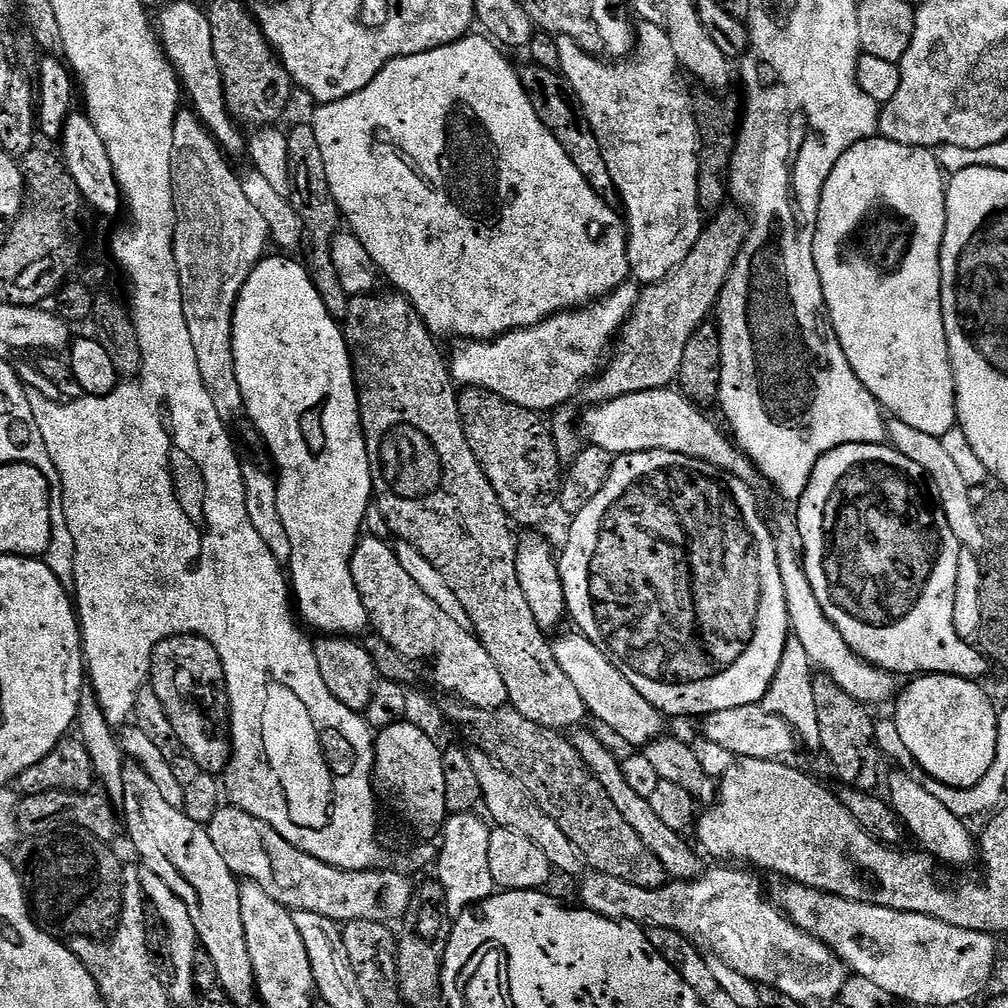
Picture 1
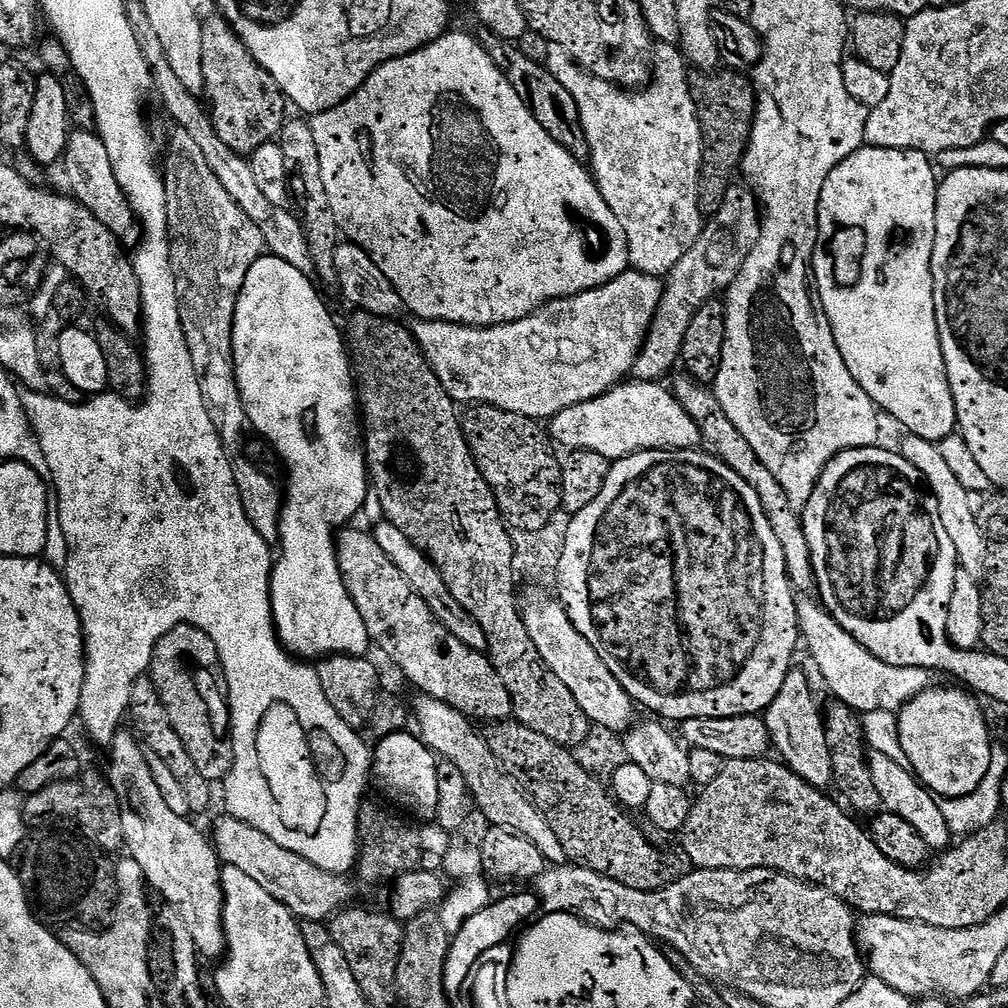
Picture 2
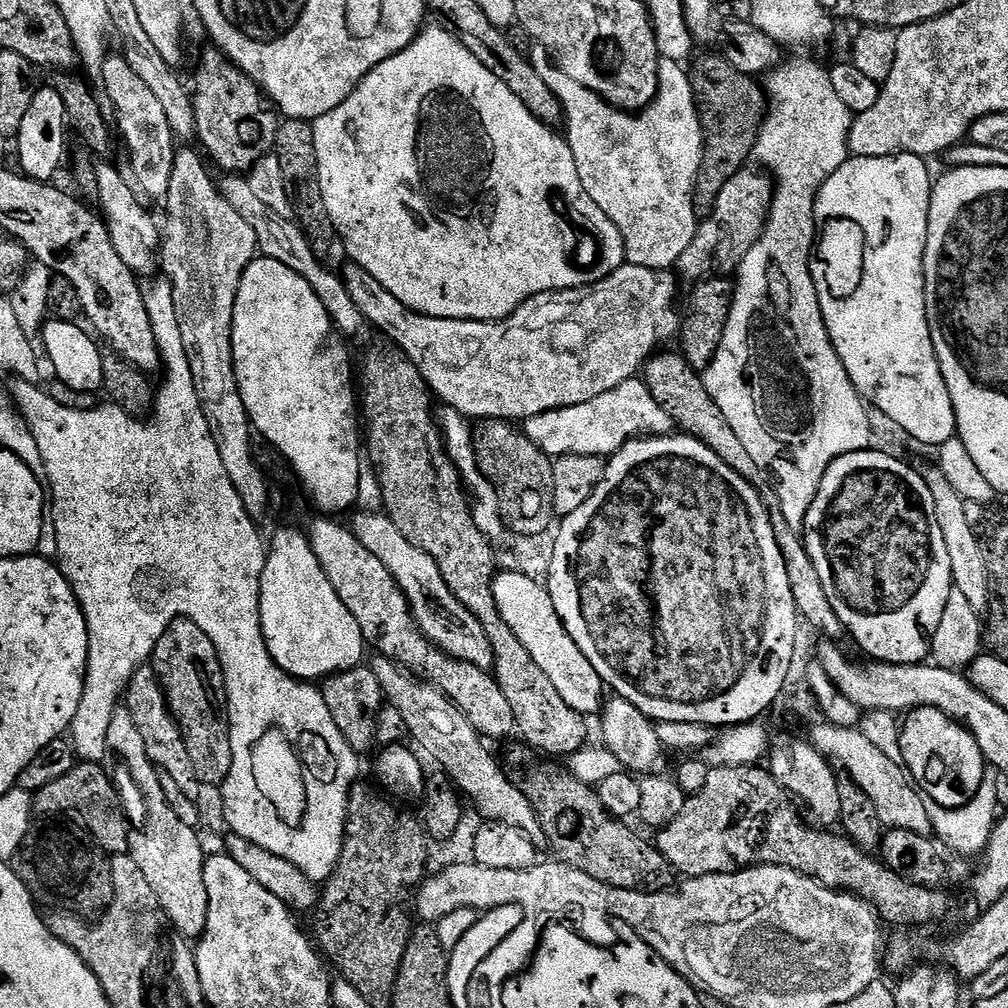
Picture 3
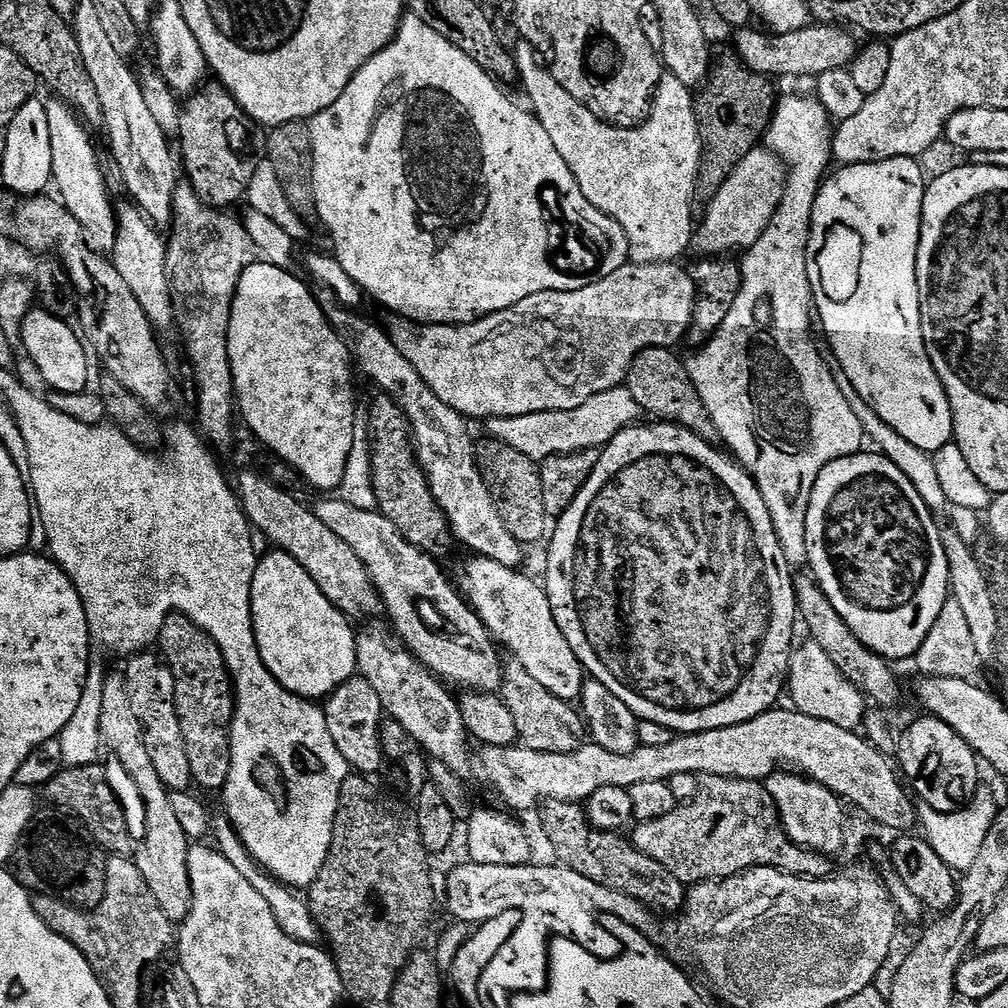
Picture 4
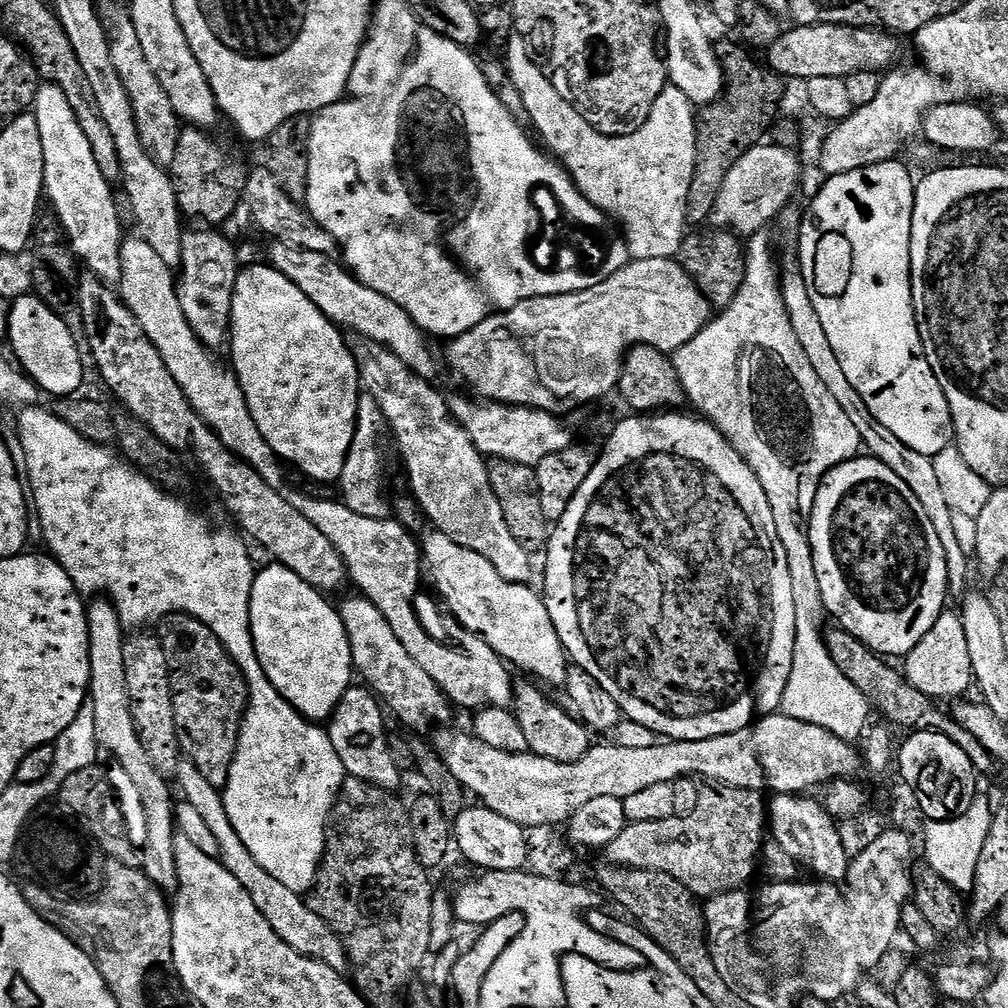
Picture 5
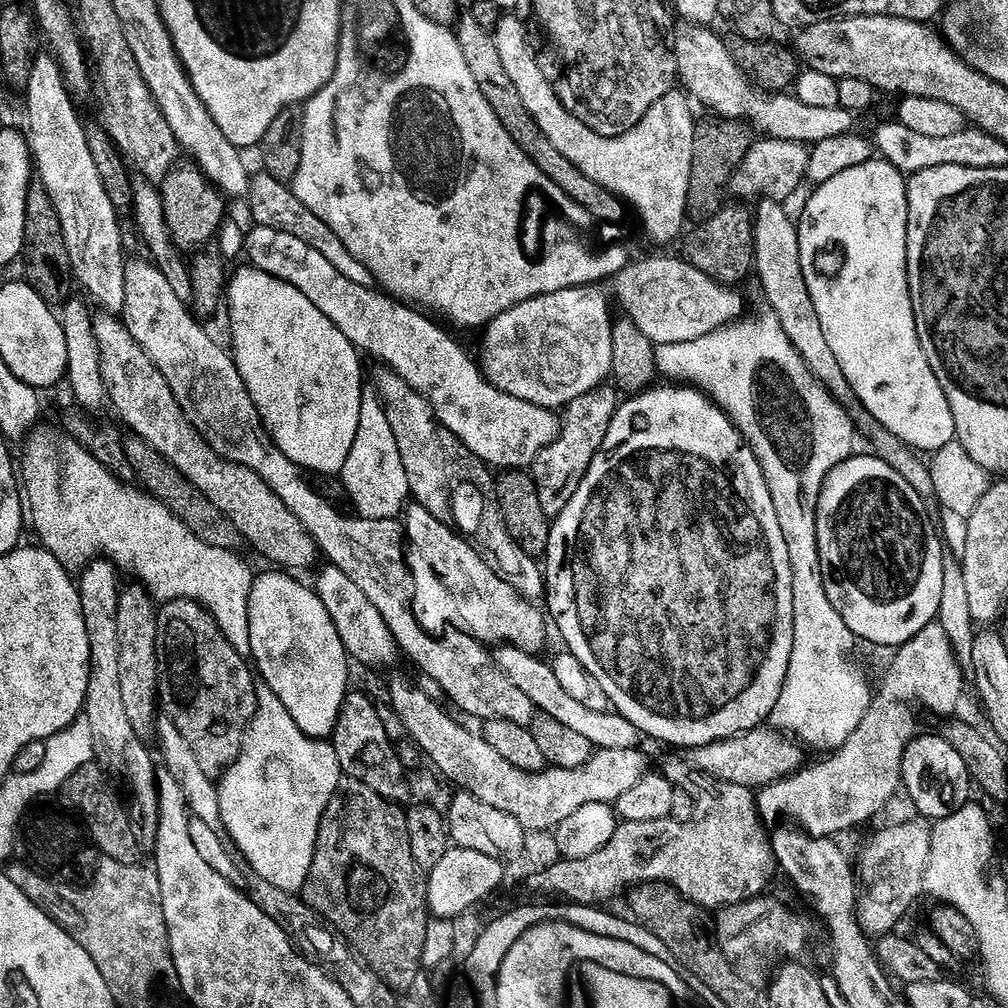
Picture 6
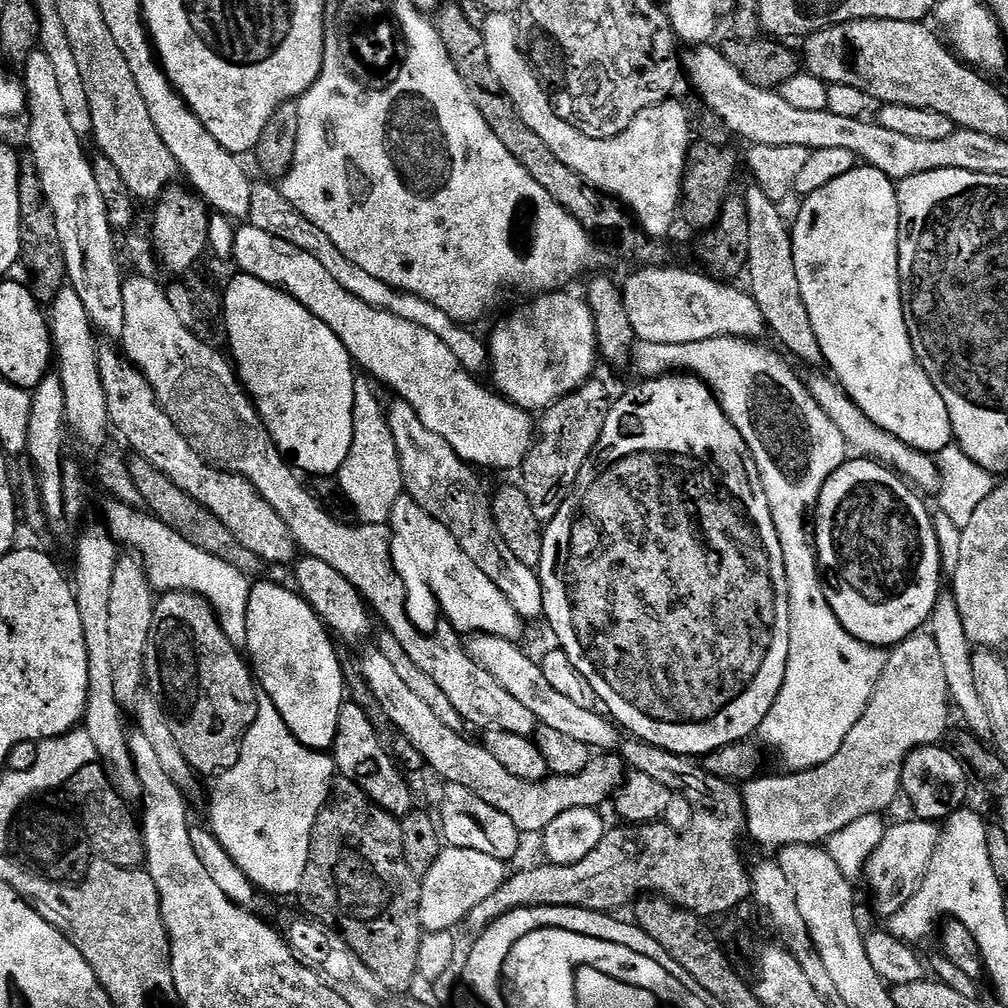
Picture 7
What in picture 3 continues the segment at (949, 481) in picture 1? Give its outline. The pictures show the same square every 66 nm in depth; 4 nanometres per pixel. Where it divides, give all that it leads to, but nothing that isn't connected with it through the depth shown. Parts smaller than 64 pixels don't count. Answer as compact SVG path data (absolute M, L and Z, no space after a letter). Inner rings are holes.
M939 466L923 469L922 475L930 494L934 498L934 514L938 518L938 527L942 529L942 538L946 538L946 554L950 554L950 570L955 588L962 590L966 602L974 606L976 613L984 614L988 610L988 599L992 597L988 589L988 558L982 547L982 540L976 537L977 529L967 522L964 514L965 501L942 474Z

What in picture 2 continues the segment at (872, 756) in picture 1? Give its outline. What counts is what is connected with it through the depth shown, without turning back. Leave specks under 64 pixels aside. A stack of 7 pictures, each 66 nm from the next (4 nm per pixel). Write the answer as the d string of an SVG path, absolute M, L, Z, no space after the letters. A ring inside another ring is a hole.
M836 700L825 707L822 721L826 744L831 752L833 789L838 790L845 800L843 800L843 803L855 815L877 815L881 811L883 804L881 795L877 793L872 771L869 770L861 717L853 712L851 708Z

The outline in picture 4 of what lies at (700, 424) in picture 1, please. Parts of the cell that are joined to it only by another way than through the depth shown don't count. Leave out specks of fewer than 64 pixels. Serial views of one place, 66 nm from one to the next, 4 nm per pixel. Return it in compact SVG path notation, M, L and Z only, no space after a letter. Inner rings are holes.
M621 386L594 394L594 398L582 402L578 410L498 418L487 421L486 428L491 439L514 446L514 450L526 454L526 458L543 462L551 456L568 456L571 452L585 452L591 448L603 449L622 429L635 425L641 416L638 402L634 402L634 394L630 394L627 386Z

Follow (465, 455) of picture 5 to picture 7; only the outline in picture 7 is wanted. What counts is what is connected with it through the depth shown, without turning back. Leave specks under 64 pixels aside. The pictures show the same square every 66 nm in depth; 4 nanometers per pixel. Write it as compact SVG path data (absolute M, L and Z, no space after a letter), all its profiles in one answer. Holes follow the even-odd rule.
M399 398L393 401L393 404L387 405L386 415L390 432L394 434L407 495L416 500L434 519L442 522L442 526L446 526L450 534L454 534L462 550L466 550L466 554L482 574L486 574L502 590L502 594L510 600L521 617L525 620L536 617L539 619L544 613L539 573L513 557L509 559L510 564L505 564L508 556L504 544L497 541L491 497L489 493L486 494L477 469L464 461L445 438L428 430L419 420L413 405Z

